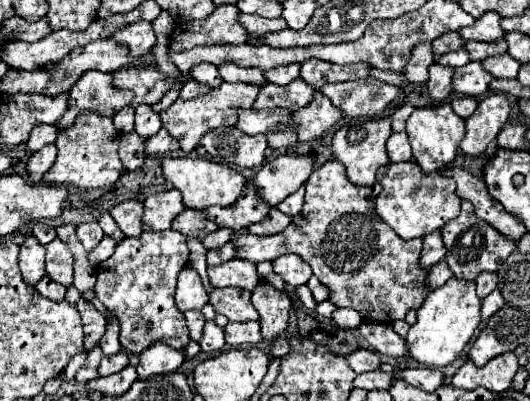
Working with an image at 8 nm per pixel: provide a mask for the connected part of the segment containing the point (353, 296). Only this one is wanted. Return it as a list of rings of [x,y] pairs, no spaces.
[[[328,161],[320,165],[310,179],[306,181],[306,197],[302,211],[292,219],[288,229],[284,229],[278,235],[268,237],[256,237],[250,233],[238,233],[232,243],[236,245],[236,257],[246,259],[252,263],[260,261],[274,261],[276,257],[284,253],[296,253],[300,255],[310,267],[312,273],[330,289],[328,299],[336,307],[350,307],[354,311],[362,311],[360,317],[364,321],[378,321],[378,323],[394,323],[398,319],[404,319],[410,309],[420,309],[424,303],[428,291],[426,291],[426,279],[428,273],[420,273],[420,249],[422,239],[400,239],[390,225],[386,225],[374,211],[374,201],[382,191],[380,183],[374,183],[370,187],[356,187],[348,181],[344,165],[340,161]]]

